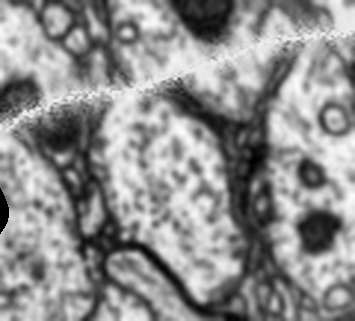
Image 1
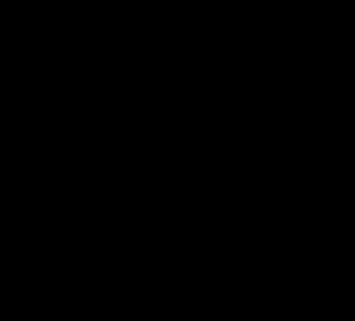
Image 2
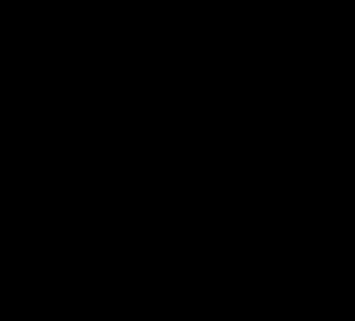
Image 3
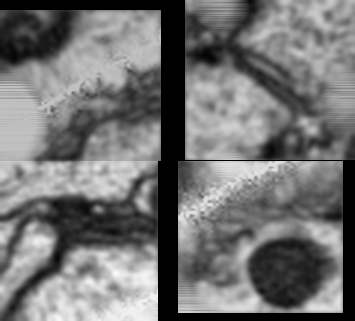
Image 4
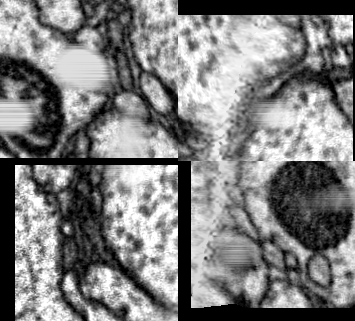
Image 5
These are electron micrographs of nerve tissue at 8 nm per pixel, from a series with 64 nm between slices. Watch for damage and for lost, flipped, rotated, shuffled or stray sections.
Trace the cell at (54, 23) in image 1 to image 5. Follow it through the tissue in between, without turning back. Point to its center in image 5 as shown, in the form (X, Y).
(59, 8)

